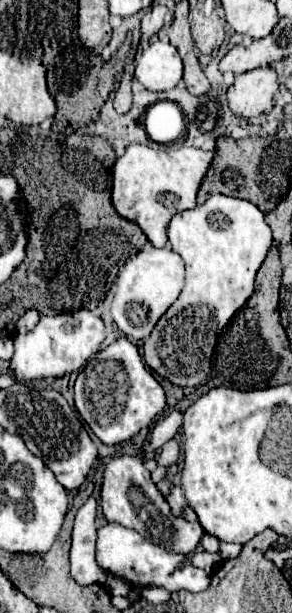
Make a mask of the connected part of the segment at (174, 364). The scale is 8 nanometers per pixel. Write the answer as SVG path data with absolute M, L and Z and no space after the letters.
M213 195L203 205L197 205L195 209L189 211L181 211L171 219L169 243L173 251L179 253L187 265L187 281L179 299L159 319L151 335L143 339L143 359L153 371L169 379L173 385L197 387L211 373L211 355L219 331L227 325L227 321L235 315L235 311L241 309L245 301L251 297L255 287L255 273L261 267L263 259L267 257L273 237L269 225L265 223L263 213L253 203L237 197Z

